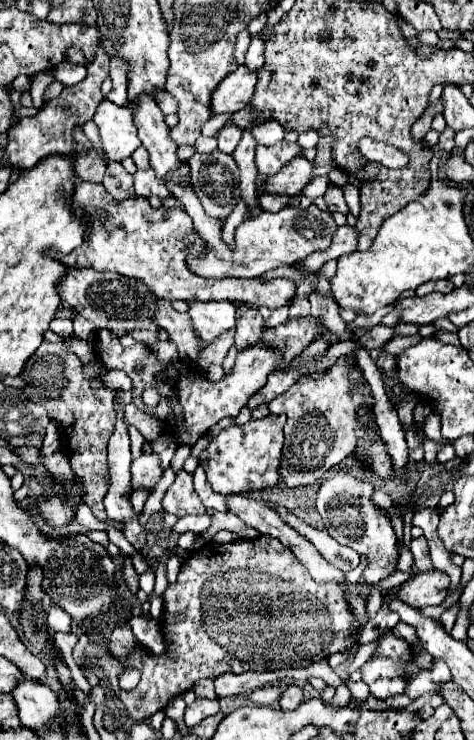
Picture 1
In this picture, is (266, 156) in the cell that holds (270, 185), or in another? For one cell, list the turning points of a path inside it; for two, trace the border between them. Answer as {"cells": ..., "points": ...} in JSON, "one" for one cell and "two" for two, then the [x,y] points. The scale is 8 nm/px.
{"cells":"two","points":[[264,177],[279,173],[280,169],[283,169],[293,158],[304,156],[309,160],[313,160]]}

